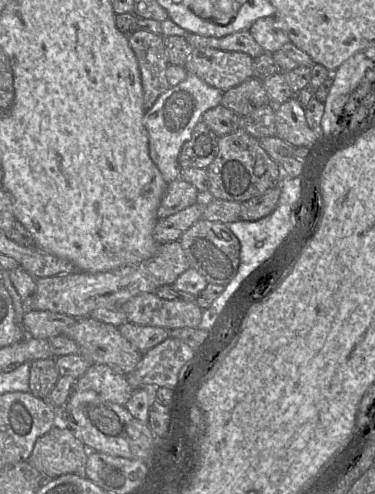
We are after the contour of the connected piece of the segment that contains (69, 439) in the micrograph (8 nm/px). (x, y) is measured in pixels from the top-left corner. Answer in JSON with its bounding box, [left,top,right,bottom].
[26,425,87,478]

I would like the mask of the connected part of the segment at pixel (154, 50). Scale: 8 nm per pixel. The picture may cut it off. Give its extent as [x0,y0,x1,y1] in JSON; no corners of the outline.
[128,29,170,109]

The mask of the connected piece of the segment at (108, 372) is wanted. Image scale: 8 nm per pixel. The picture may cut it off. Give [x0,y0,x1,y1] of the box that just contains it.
[73,364,134,406]

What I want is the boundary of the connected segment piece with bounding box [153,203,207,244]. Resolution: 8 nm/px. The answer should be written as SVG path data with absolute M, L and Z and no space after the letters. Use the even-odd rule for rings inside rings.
M195 203L176 214L158 219L153 230L155 241L159 244L179 241L182 234L202 218L206 206Z

